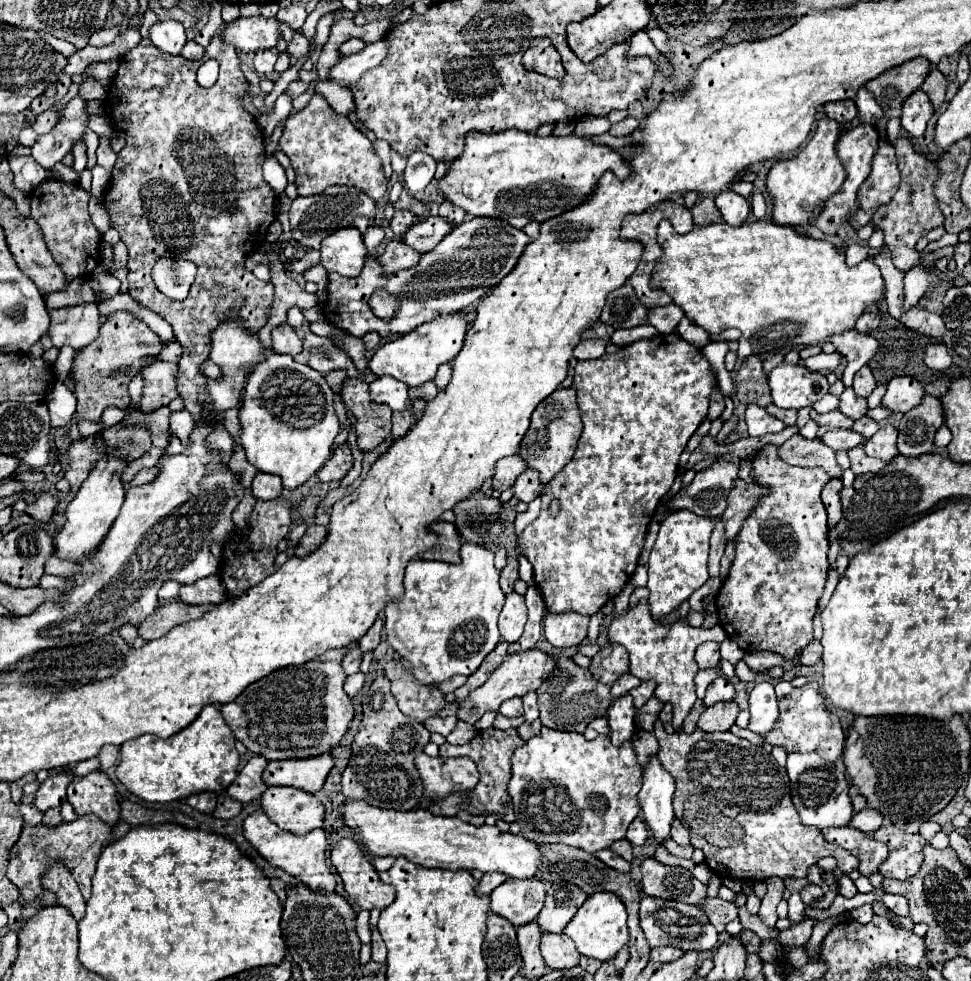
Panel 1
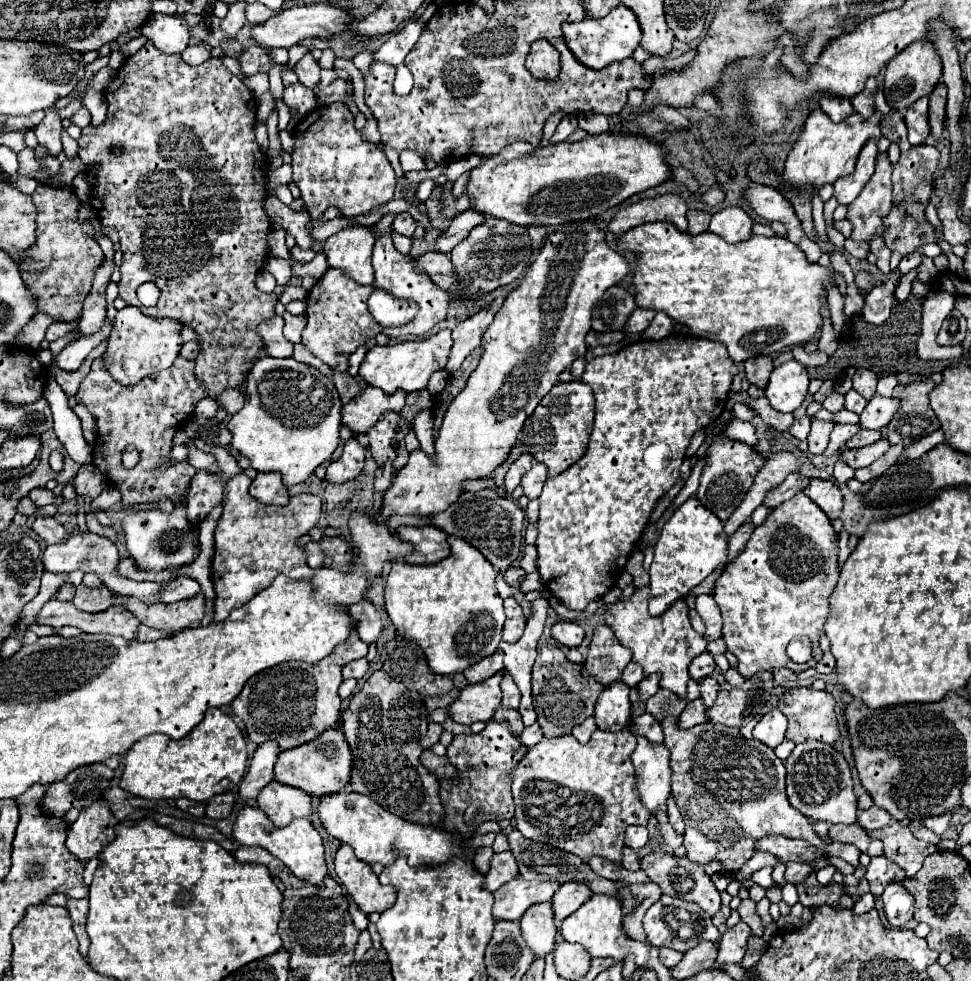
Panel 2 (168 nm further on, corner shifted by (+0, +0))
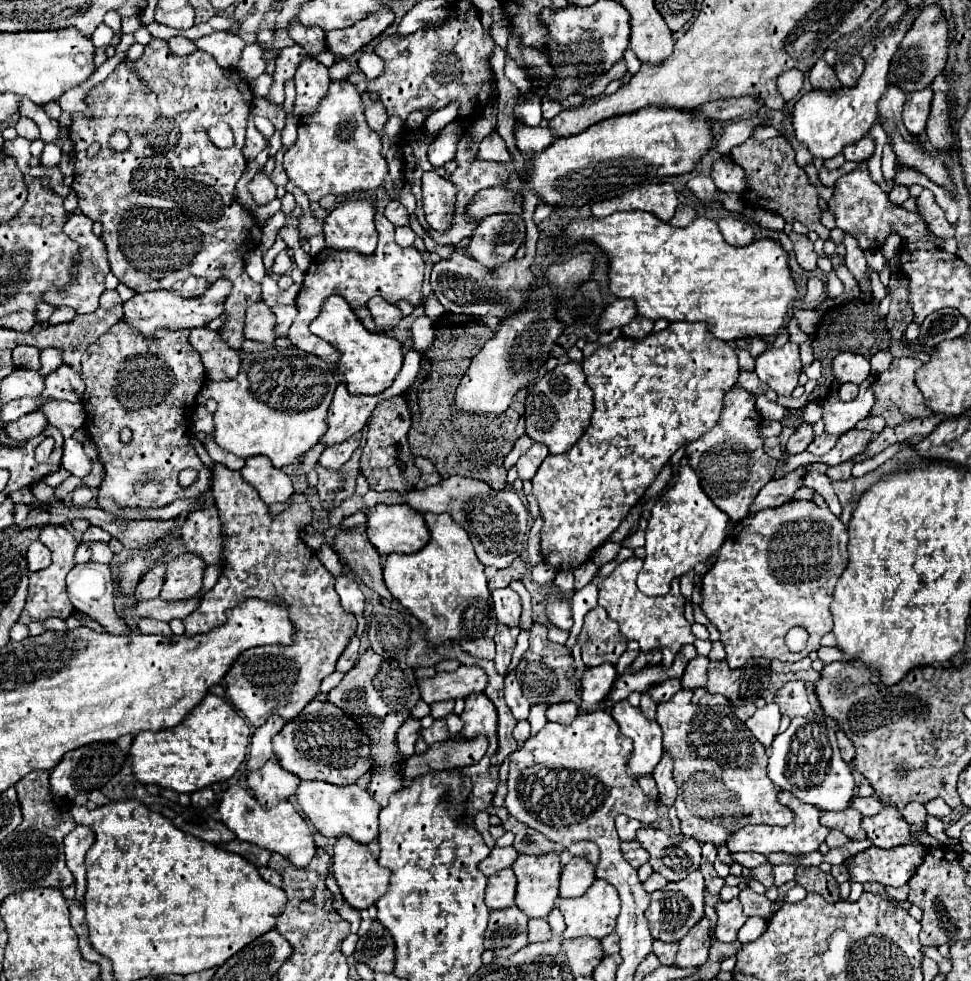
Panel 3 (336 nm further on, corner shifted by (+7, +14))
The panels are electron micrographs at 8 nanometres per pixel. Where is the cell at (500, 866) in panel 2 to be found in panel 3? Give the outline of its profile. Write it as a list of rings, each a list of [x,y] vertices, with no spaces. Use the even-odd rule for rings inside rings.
[[[507,846],[507,848],[493,848],[491,854],[479,864],[479,870],[485,872],[487,876],[503,870],[503,868],[509,868],[515,860],[517,860],[517,850],[513,846]]]

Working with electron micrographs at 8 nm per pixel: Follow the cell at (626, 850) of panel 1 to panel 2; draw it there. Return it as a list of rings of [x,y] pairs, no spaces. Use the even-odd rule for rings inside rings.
[[[624,846],[624,850],[622,850],[622,866],[628,868],[628,870],[640,870],[638,854],[628,846]]]

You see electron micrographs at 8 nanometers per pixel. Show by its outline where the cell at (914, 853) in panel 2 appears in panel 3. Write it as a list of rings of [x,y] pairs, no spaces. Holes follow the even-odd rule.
[[[883,808],[871,818],[863,818],[863,830],[867,838],[879,848],[895,848],[899,844],[913,842],[909,834],[909,824],[897,812],[897,808]]]

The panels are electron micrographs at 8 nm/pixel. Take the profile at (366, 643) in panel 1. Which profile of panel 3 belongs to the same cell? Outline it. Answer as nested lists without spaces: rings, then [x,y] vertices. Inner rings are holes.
[[[341,574],[335,578],[335,590],[341,598],[341,604],[351,614],[363,614],[365,608],[365,596],[357,584],[357,580],[351,574]]]

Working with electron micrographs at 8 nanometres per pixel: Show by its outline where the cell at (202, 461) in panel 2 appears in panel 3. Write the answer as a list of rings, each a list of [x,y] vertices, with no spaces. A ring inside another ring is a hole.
[[[215,464],[211,488],[225,532],[225,564],[219,582],[203,596],[201,606],[183,620],[185,636],[207,634],[223,626],[227,610],[247,598],[283,602],[295,626],[293,644],[259,646],[241,652],[223,676],[221,686],[251,726],[263,726],[273,712],[289,722],[317,696],[321,680],[335,670],[335,662],[355,634],[357,622],[353,614],[343,610],[333,590],[335,578],[299,536],[301,528],[311,522],[311,508],[303,494],[293,494],[287,510],[271,518],[257,490],[243,482],[239,472]]]

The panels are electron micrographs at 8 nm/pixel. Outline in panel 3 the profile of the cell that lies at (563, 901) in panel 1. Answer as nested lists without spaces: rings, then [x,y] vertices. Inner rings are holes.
[[[571,858],[561,874],[561,898],[581,896],[595,880],[595,866],[587,858]]]

